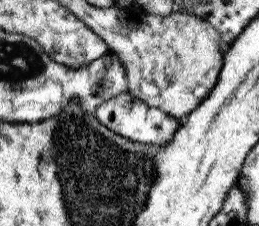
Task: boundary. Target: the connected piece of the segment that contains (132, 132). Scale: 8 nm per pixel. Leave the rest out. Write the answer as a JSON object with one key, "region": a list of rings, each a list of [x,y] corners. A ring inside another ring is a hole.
{"region":[[[127,91],[107,99],[92,114],[106,129],[109,129],[112,133],[117,133],[120,137],[138,143],[159,146],[163,146],[172,137],[180,123],[180,119],[170,117],[170,115],[154,106],[146,105],[145,102],[130,95]]]}

